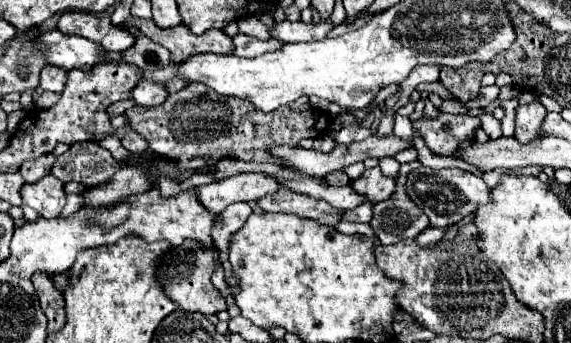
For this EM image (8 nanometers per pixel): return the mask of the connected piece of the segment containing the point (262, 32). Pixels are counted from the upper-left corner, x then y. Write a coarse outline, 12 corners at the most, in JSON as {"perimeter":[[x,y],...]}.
{"perimeter":[[254,16],[238,20],[242,34],[268,40],[268,28]]}

